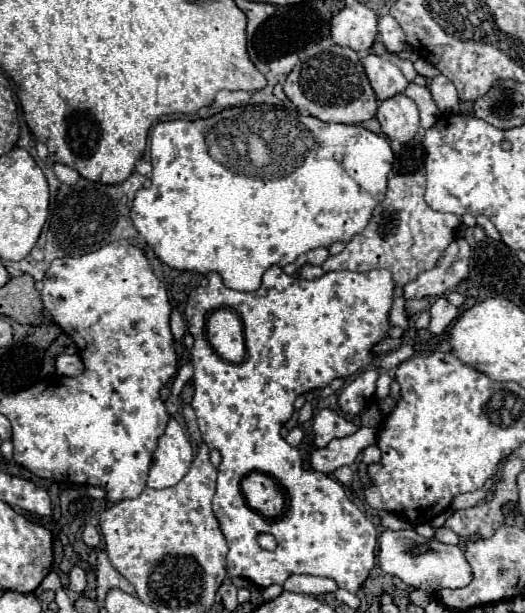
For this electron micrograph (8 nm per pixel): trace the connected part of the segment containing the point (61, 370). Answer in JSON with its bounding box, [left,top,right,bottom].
[55,355,83,377]

